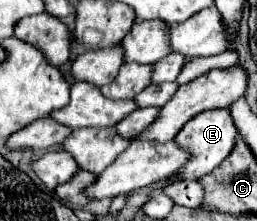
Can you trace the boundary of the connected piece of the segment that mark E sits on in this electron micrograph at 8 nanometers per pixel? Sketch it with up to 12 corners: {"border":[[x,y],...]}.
{"border":[[228,108],[188,120],[178,146],[192,160],[172,180],[198,180],[234,148],[238,130]]}

